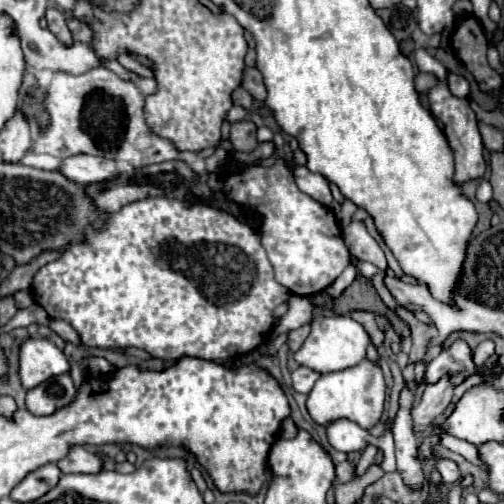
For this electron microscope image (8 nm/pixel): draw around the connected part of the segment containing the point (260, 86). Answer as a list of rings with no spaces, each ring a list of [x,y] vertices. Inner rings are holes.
[[[246,68],[242,74],[242,88],[246,88],[256,100],[266,98],[266,88],[262,82],[262,74],[256,68]]]

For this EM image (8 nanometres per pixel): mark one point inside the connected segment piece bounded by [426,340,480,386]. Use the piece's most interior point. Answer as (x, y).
(457, 362)

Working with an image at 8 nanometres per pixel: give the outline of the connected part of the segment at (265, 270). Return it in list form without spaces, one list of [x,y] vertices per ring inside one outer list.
[[[146,198],[146,200],[138,200],[138,202],[132,202],[120,208],[116,214],[108,218],[106,226],[100,226],[96,232],[86,234],[84,244],[70,246],[58,260],[42,266],[34,276],[32,294],[34,294],[36,304],[40,304],[48,312],[50,318],[62,318],[70,322],[86,346],[94,346],[94,348],[136,346],[136,348],[146,350],[150,356],[156,356],[168,362],[174,362],[184,354],[198,356],[204,360],[216,360],[216,362],[226,362],[230,358],[248,354],[250,350],[258,348],[266,340],[266,336],[272,332],[272,326],[278,324],[278,318],[274,316],[274,308],[290,298],[290,290],[282,288],[282,284],[274,280],[274,268],[266,256],[266,250],[262,248],[262,238],[258,236],[258,230],[240,222],[232,214],[224,210],[216,210],[208,204],[186,206],[180,200],[170,200],[170,198]]]

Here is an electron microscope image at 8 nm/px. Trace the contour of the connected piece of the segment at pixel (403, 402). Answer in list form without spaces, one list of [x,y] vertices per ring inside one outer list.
[[[404,384],[400,392],[400,408],[392,422],[392,434],[396,444],[398,470],[402,472],[404,482],[410,488],[416,488],[424,484],[424,474],[422,474],[422,462],[418,460],[418,438],[410,416],[412,406],[414,406],[414,390]]]

